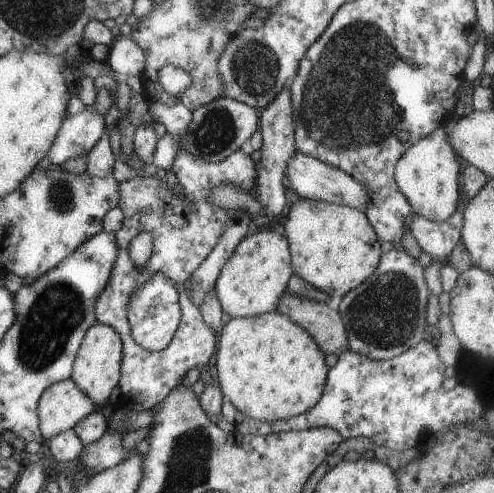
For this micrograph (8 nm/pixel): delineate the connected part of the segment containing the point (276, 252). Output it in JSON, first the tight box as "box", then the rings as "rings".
{"box":[214,228,293,317],"rings":[[[265,228],[252,230],[237,244],[231,257],[223,264],[214,283],[214,292],[221,310],[230,317],[249,317],[277,311],[279,296],[286,290],[293,272],[288,241]]]}

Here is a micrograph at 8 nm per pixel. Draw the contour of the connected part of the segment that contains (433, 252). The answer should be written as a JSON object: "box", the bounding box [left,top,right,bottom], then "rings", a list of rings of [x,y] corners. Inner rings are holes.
{"box":[409,196,466,261],"rings":[[[460,196],[455,212],[439,223],[425,220],[421,216],[413,216],[409,229],[421,251],[429,254],[433,260],[446,261],[455,244],[460,242],[465,206],[466,201]]]}

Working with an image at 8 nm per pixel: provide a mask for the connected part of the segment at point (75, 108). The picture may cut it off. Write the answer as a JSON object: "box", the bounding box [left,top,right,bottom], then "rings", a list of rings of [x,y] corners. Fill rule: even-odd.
{"box":[46,94,107,168],"rings":[[[69,94],[66,116],[46,155],[51,167],[58,168],[67,160],[86,156],[101,139],[107,120],[84,105],[78,96]]]}

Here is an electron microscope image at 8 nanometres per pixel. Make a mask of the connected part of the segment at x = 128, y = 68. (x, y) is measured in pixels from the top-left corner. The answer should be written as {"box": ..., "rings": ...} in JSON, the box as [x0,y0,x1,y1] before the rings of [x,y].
{"box":[105,36,144,78],"rings":[[[120,36],[112,42],[108,46],[105,59],[109,68],[117,75],[121,75],[121,78],[140,77],[144,68],[144,54],[137,47],[137,44],[125,36]]]}

